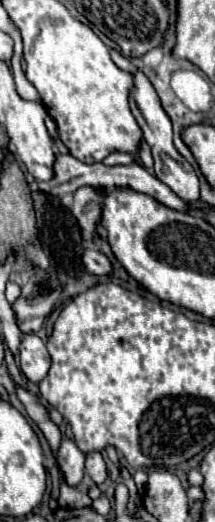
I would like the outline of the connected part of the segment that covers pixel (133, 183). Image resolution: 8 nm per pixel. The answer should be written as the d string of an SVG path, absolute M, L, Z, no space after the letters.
M56 151L56 161L54 161L54 177L50 181L36 181L34 187L44 191L44 193L50 193L50 195L66 195L66 193L74 193L78 187L82 185L92 185L92 187L100 187L102 191L112 191L112 189L134 189L138 193L144 193L144 195L150 195L154 197L156 201L164 203L166 207L170 209L176 209L176 211L184 211L186 209L186 203L176 197L162 181L158 181L146 167L142 167L138 161L134 161L132 165L114 165L114 167L108 167L104 163L94 163L94 165L86 165L78 159L74 159L72 155L66 155L66 153L60 153Z

